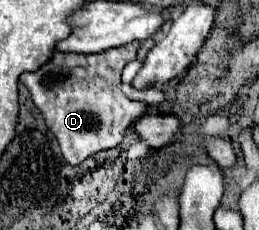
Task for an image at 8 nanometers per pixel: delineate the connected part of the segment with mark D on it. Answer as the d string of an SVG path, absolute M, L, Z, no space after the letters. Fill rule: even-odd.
M134 41L134 43L126 43L122 47L106 49L106 51L100 51L100 53L88 53L88 55L86 53L56 51L54 57L46 65L42 65L38 71L20 75L20 81L28 87L32 99L34 99L34 105L42 111L46 125L56 135L60 149L62 149L62 155L68 163L78 165L80 161L84 161L86 157L90 157L98 151L112 149L112 147L120 145L122 139L126 137L126 131L134 125L134 119L138 121L146 113L148 103L132 101L130 97L126 97L122 93L122 81L120 81L124 65L136 59L138 47L140 47L140 43Z

